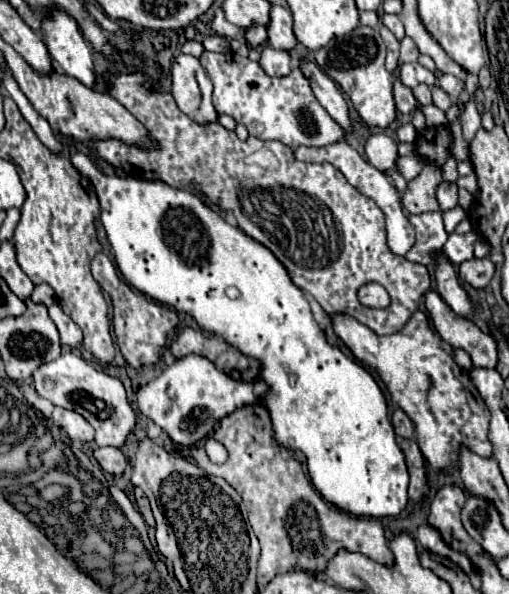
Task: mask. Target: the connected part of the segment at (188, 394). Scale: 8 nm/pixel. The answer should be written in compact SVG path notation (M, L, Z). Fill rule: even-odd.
M187 355L177 359L173 365L165 367L157 379L149 381L137 391L139 411L149 421L159 425L179 447L193 447L215 429L219 419L231 415L243 405L253 403L257 403L257 397L253 395L253 383L227 377L201 355Z

